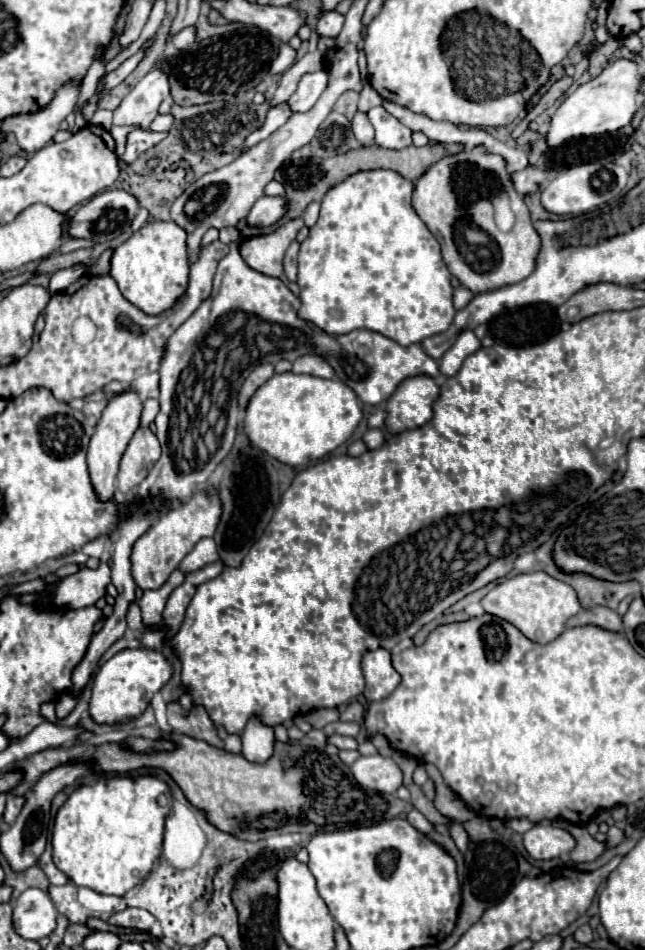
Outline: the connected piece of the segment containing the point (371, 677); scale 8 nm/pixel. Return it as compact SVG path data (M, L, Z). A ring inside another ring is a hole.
M381 647L375 651L367 651L363 655L363 675L367 681L367 687L363 693L367 701L385 699L401 681L401 675L391 665L389 651Z

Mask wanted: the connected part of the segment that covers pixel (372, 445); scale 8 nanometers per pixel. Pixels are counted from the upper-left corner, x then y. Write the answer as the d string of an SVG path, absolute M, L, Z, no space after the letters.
M369 429L365 435L363 435L363 441L367 445L367 449L379 449L385 441L385 435L381 429Z

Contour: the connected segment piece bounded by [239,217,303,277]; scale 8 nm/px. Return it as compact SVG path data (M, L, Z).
M295 217L295 219L289 219L287 223L283 223L281 227L277 227L269 235L251 237L251 239L243 241L239 249L241 249L245 263L263 275L281 277L285 251L301 227L303 227L301 217Z

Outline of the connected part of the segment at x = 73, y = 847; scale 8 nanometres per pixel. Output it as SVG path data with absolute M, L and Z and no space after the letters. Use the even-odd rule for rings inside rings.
M103 777L93 785L81 785L61 805L53 825L53 863L77 885L89 887L103 895L125 895L137 883L141 883L153 869L161 855L161 841L165 829L165 817L171 811L171 797L159 797L169 787L157 777Z

